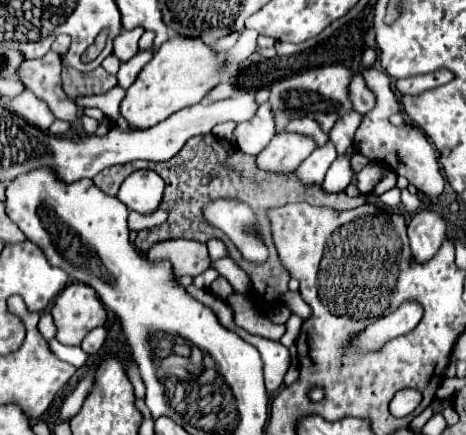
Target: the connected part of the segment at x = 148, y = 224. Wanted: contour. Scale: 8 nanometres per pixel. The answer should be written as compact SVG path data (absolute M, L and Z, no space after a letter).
M158 210L158 212L154 212L154 214L150 214L150 216L140 216L140 214L136 214L136 212L130 212L130 216L127 218L128 226L130 226L130 230L144 230L144 228L152 228L152 226L158 226L160 222L166 222L166 212L164 210Z

